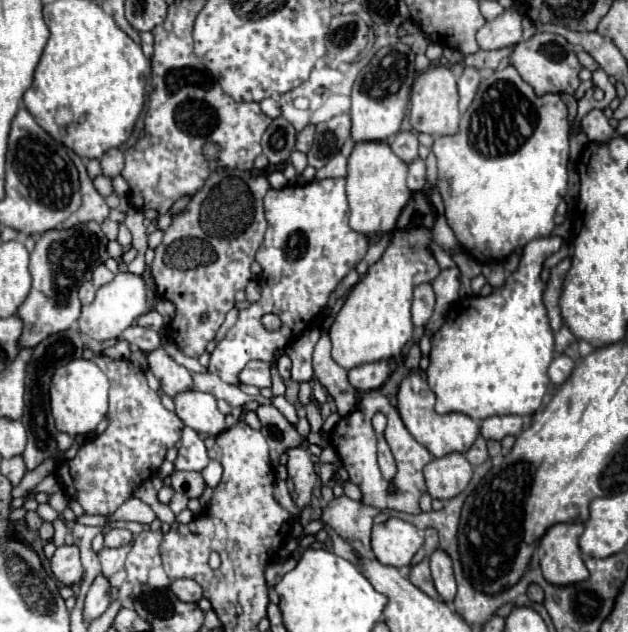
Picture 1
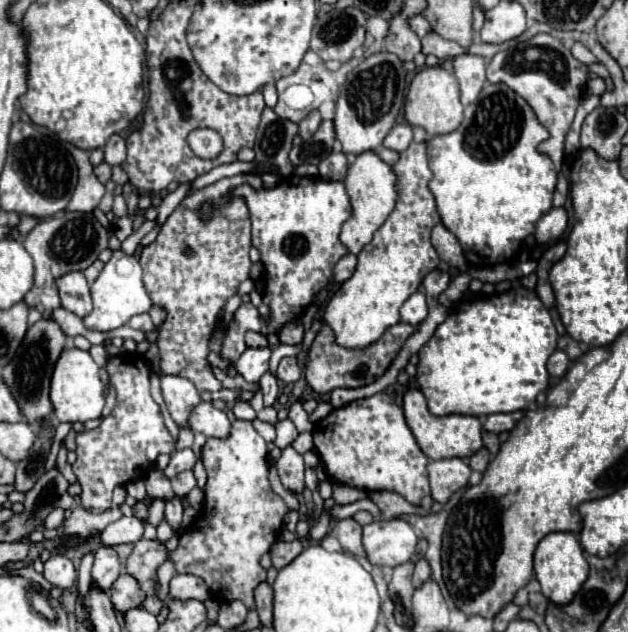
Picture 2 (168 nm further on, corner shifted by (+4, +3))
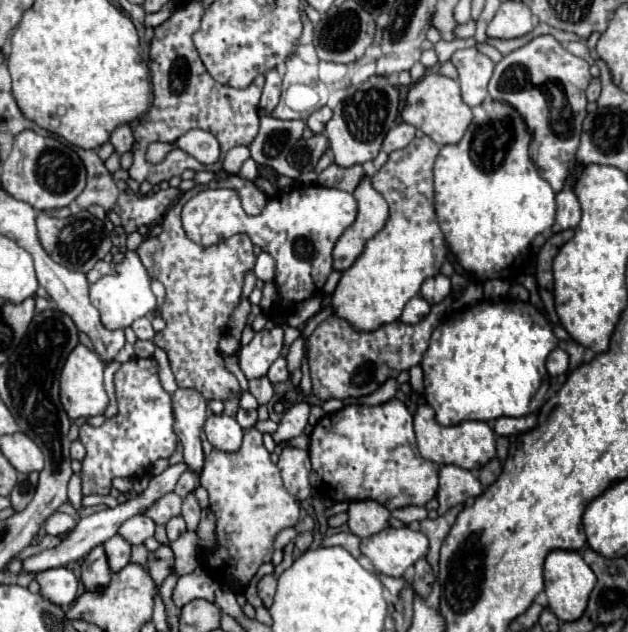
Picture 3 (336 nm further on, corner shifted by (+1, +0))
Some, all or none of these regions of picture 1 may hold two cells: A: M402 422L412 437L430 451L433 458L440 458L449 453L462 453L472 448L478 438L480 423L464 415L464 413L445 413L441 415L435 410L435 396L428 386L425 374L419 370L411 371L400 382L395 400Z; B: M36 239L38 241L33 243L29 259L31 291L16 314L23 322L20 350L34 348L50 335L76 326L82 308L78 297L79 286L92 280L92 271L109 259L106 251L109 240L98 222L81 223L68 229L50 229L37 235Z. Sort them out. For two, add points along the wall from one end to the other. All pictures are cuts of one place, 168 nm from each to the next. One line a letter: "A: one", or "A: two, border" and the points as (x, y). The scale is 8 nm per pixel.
A: one
B: one

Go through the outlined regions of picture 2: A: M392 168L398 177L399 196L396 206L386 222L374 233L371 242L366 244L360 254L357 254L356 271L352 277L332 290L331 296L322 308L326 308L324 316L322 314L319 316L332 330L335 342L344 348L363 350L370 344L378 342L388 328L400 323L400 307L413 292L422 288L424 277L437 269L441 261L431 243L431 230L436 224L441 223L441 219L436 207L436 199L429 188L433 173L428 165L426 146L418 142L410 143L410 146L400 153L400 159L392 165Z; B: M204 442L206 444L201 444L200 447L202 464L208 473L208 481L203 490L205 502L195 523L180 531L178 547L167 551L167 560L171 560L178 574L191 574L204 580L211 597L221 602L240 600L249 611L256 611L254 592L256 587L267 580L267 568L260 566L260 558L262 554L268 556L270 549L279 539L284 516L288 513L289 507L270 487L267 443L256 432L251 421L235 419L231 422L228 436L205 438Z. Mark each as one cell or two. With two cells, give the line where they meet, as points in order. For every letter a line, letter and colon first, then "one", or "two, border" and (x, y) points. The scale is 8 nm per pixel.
A: one
B: one

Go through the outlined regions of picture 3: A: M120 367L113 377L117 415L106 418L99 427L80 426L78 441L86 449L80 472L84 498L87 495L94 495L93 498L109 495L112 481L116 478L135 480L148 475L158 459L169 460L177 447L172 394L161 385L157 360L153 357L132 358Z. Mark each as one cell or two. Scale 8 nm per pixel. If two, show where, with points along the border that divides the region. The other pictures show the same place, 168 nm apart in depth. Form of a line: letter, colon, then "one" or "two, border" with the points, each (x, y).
A: one

